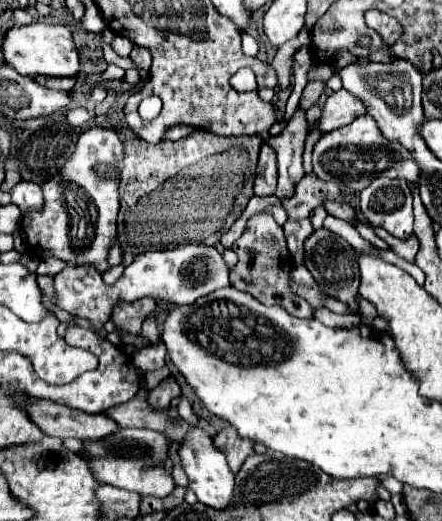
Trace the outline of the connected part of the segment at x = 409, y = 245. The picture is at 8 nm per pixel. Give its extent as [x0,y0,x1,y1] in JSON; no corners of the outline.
[375,229,419,263]

